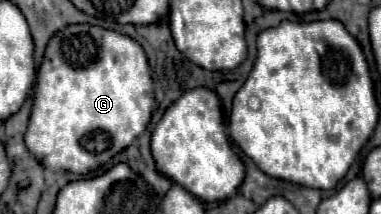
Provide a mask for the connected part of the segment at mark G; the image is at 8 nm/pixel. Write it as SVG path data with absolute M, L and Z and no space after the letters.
M75 24L55 34L45 50L43 64L37 72L37 86L33 96L33 110L25 144L35 158L49 170L67 170L73 174L87 174L107 164L115 154L125 150L139 134L145 132L151 120L155 102L151 68L143 48L129 36L113 30L103 30L89 24Z

